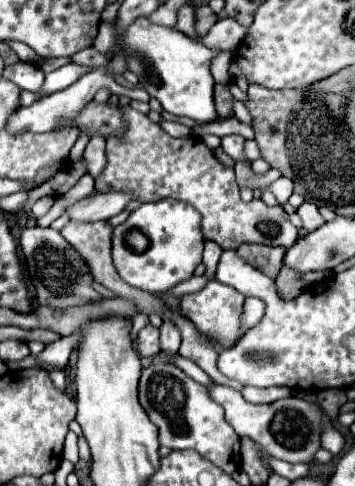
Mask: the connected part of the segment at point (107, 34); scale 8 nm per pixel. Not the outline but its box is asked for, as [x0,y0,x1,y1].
[94,22,118,54]

